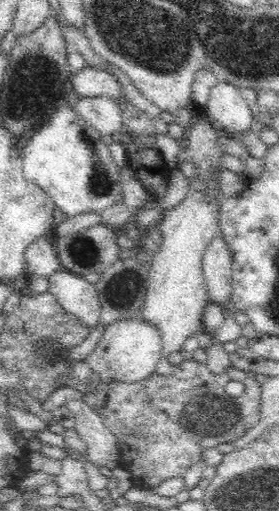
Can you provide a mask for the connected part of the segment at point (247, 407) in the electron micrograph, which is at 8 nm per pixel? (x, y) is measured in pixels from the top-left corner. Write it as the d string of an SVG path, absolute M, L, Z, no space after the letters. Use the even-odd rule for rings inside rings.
M184 360L175 366L174 374L169 378L154 374L131 384L110 382L108 399L99 415L102 424L116 436L120 448L119 463L130 472L133 483L144 489L153 489L172 477L183 477L195 463L203 460L205 450L217 449L223 443L234 443L243 433L251 430L259 422L262 409L262 384L256 377L258 373L233 366L224 373L214 375L205 363ZM233 380L244 384L244 393L240 397L229 397L225 391L227 384Z

